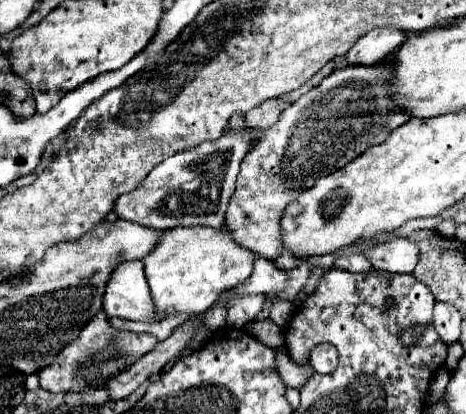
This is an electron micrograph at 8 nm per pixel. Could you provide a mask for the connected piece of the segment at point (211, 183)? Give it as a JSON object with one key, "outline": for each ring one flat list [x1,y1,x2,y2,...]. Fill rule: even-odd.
{"outline":[[254,130,244,134,222,134,218,140,206,140,190,150,176,152,156,166,134,192,122,194,116,200,114,212,122,220,130,220,154,230,196,224,220,228,228,200,234,194,240,162,256,138,258,134]]}

